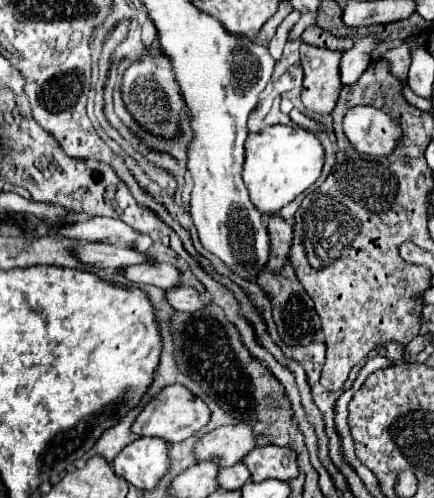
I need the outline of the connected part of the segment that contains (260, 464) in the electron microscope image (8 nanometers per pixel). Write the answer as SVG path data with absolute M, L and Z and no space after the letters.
M256 446L246 454L244 464L250 470L250 478L254 482L264 482L268 478L276 480L292 480L298 476L296 452L292 448L280 446Z

